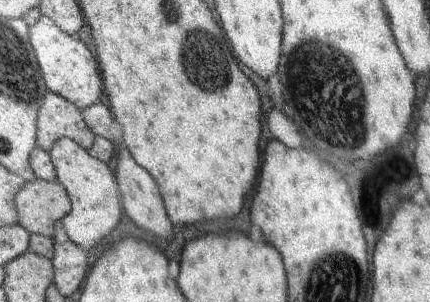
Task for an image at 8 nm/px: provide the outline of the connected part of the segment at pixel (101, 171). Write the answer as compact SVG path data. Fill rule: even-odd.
M63 137L50 152L52 154L58 179L70 191L74 208L63 222L70 237L79 246L87 249L101 244L123 218L123 195L117 172L111 170L109 163L92 155L80 142L71 137Z

